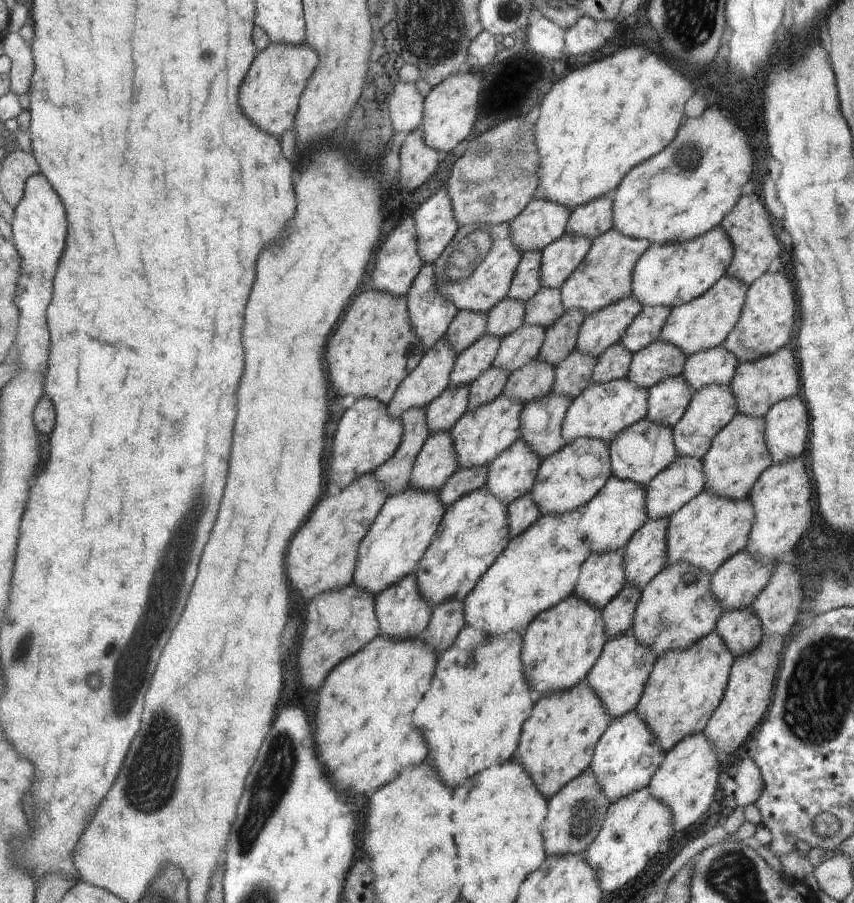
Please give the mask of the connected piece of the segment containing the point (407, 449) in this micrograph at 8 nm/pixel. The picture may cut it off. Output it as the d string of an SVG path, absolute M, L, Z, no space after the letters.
M410 407L400 419L404 424L404 440L401 446L392 458L374 470L374 476L385 484L389 496L409 486L417 456L431 435L425 408Z

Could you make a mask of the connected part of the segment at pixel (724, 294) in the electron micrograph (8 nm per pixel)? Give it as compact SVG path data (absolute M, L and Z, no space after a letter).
M721 276L704 295L672 309L660 338L681 348L686 356L722 345L736 323L740 322L749 288L750 286L736 277Z

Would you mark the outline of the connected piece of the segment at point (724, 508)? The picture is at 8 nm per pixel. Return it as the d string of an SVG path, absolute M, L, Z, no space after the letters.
M704 490L680 510L671 514L669 520L668 564L686 561L704 569L712 576L722 563L728 562L749 544L756 516L755 508L748 498L732 500L728 497L711 495Z

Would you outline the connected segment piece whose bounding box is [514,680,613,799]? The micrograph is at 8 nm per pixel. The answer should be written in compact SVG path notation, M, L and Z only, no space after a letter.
M586 680L568 690L542 695L537 700L532 714L525 720L520 746L514 758L526 768L538 790L550 799L572 779L576 779L582 771L592 767L597 743L600 742L601 736L605 734L612 722L613 716L606 710L602 700Z

